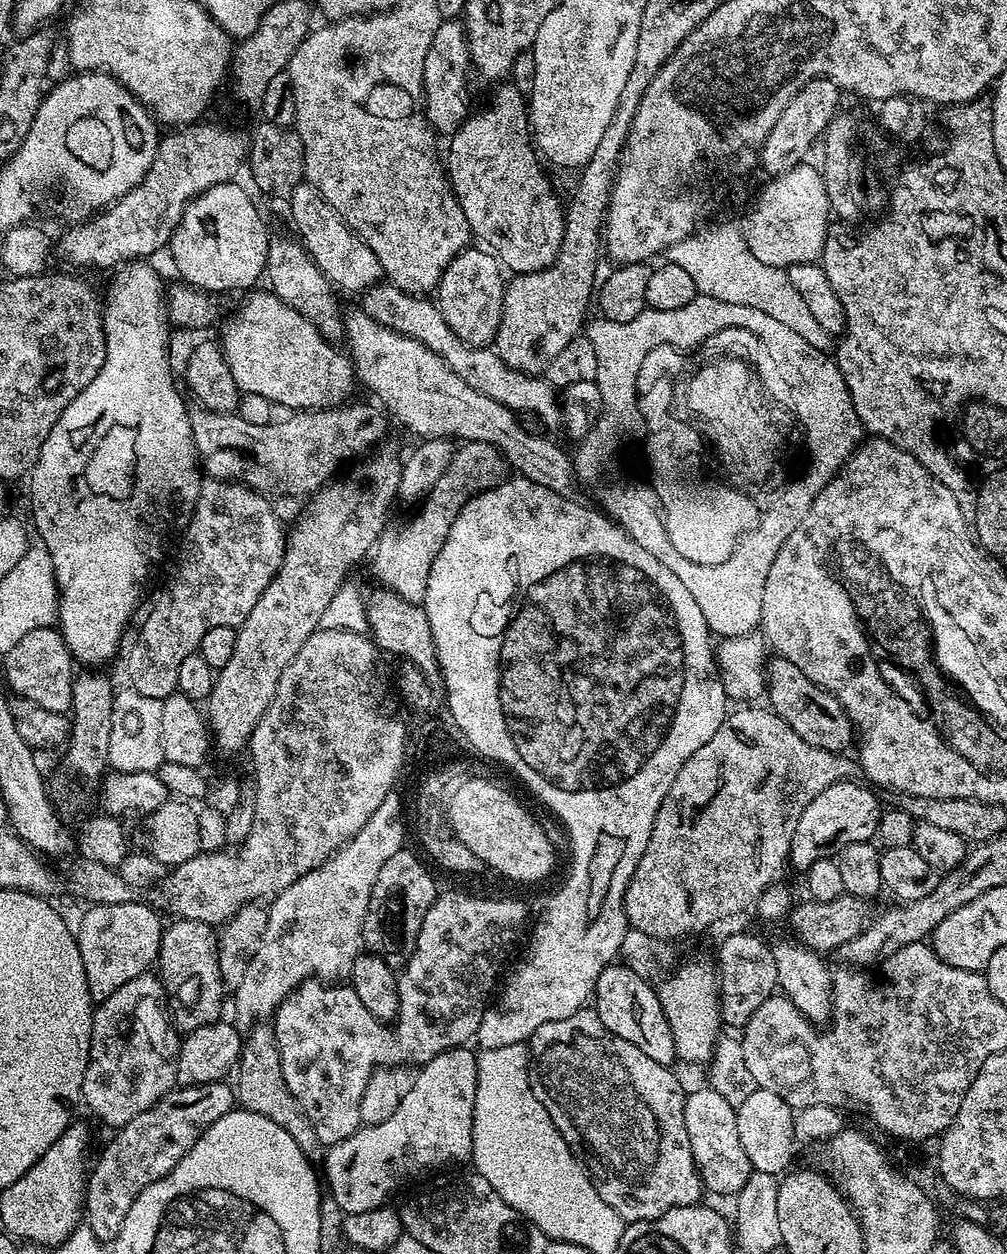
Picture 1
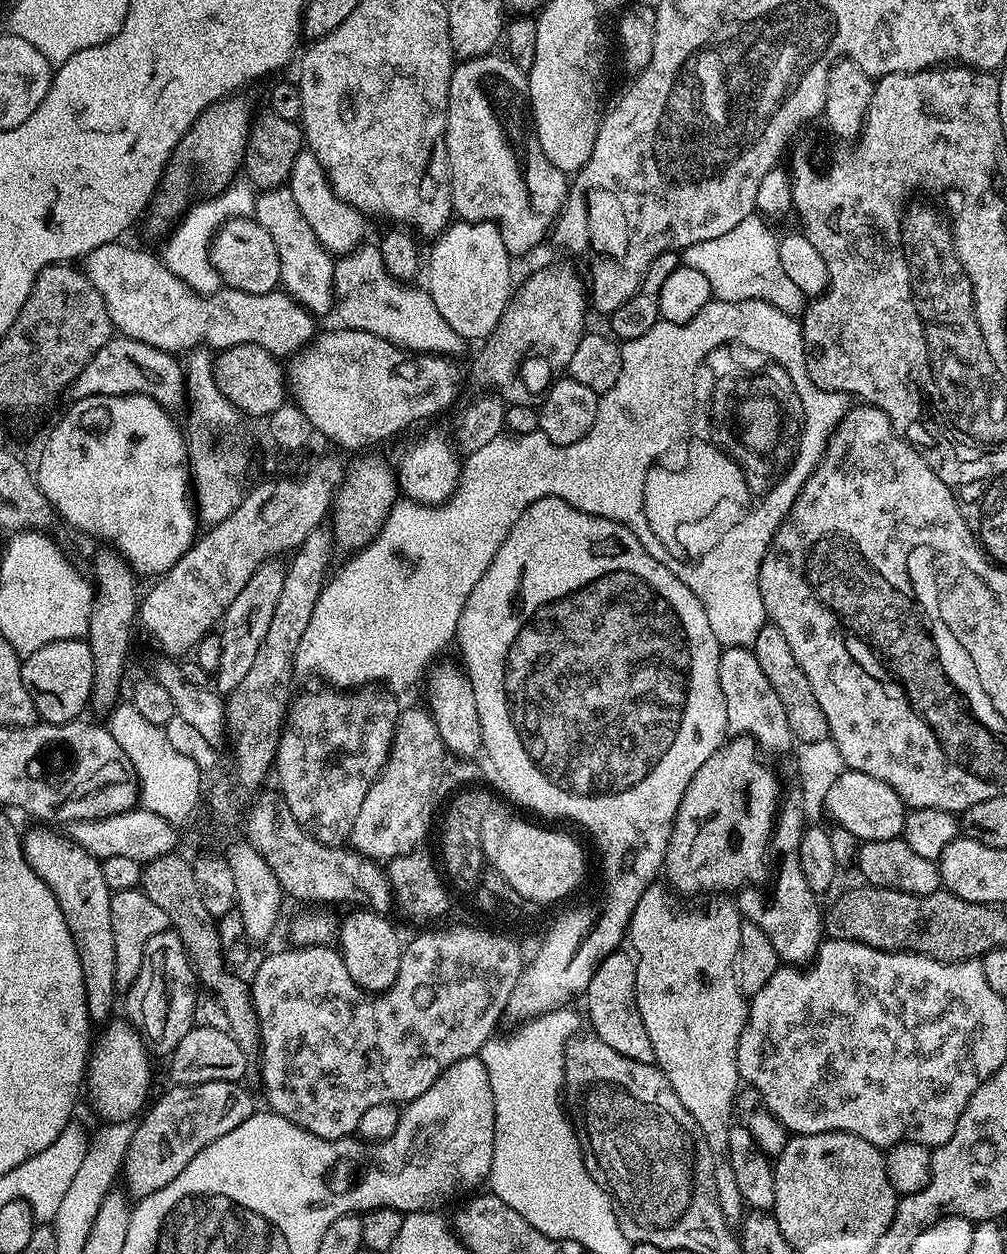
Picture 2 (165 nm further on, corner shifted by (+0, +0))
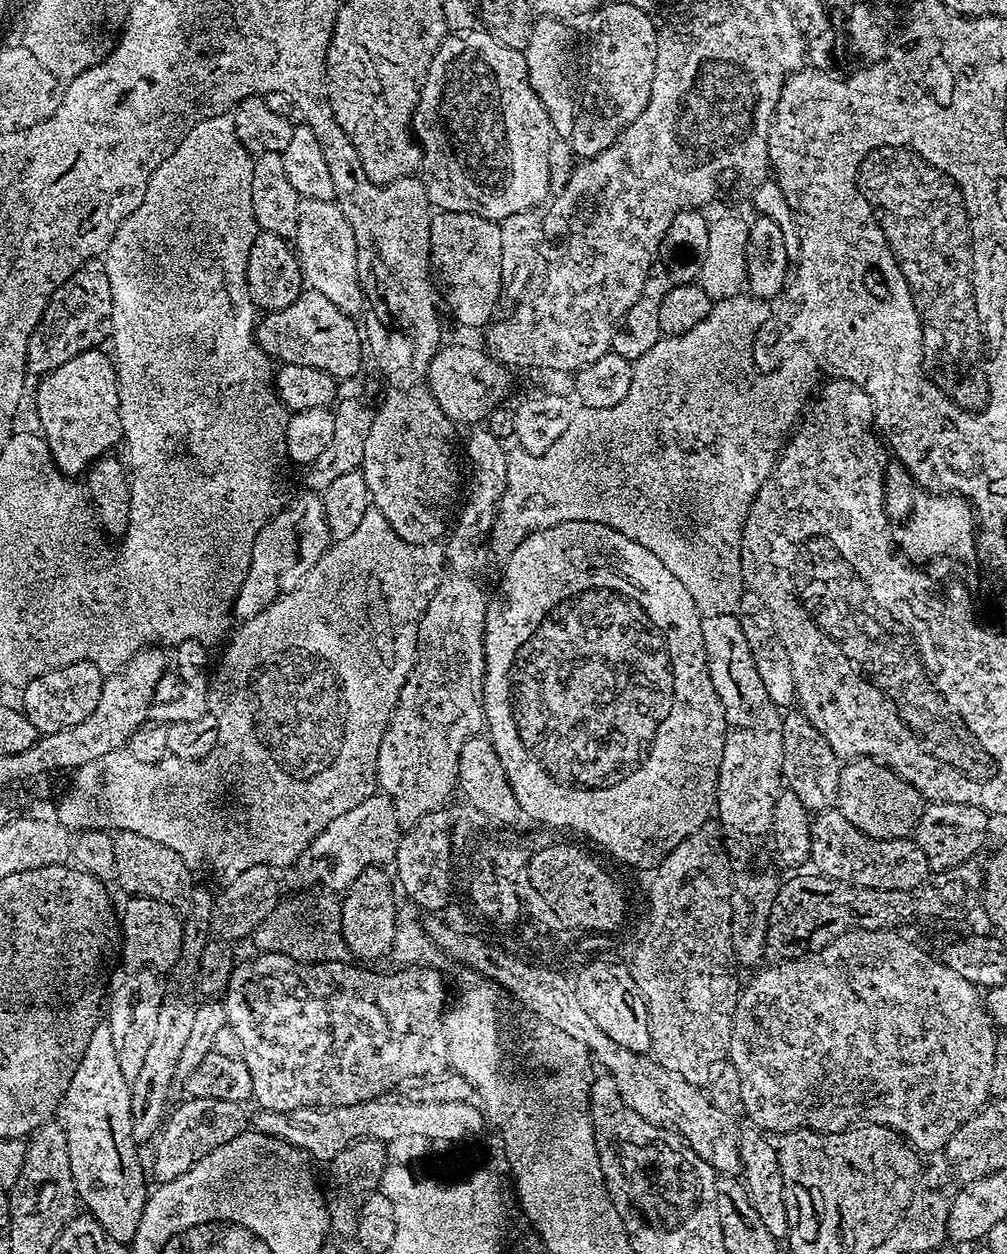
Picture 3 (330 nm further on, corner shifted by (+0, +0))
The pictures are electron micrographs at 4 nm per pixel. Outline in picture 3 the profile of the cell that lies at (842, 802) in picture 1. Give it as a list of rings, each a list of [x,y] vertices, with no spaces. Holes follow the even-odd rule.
[[[852,758],[840,769],[838,811],[870,838],[902,840],[913,835],[922,811],[919,789],[878,760]]]

